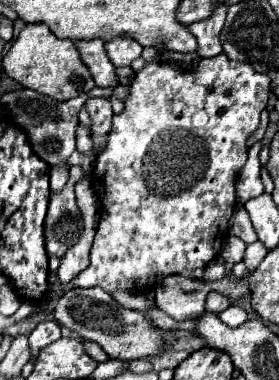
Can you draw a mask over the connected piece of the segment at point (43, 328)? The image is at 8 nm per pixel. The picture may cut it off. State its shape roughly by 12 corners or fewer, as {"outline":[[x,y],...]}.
{"outline":[[42,322],[28,336],[30,360],[60,338],[58,322]]}

